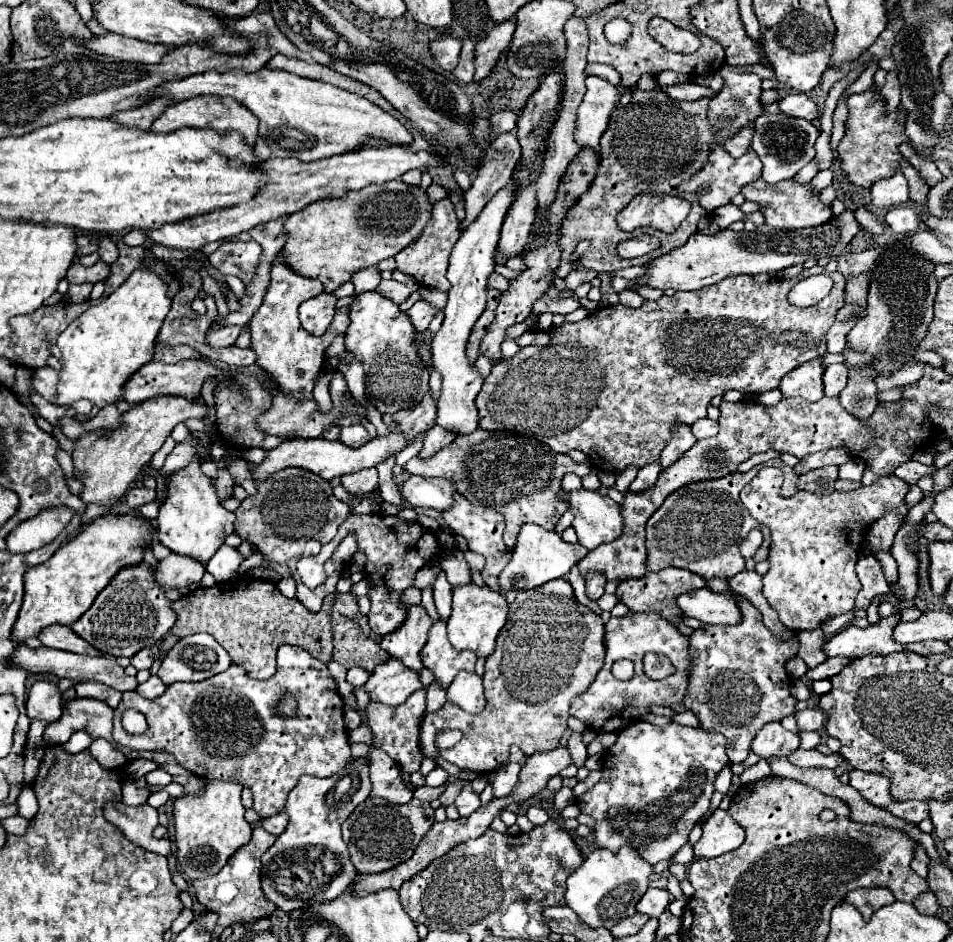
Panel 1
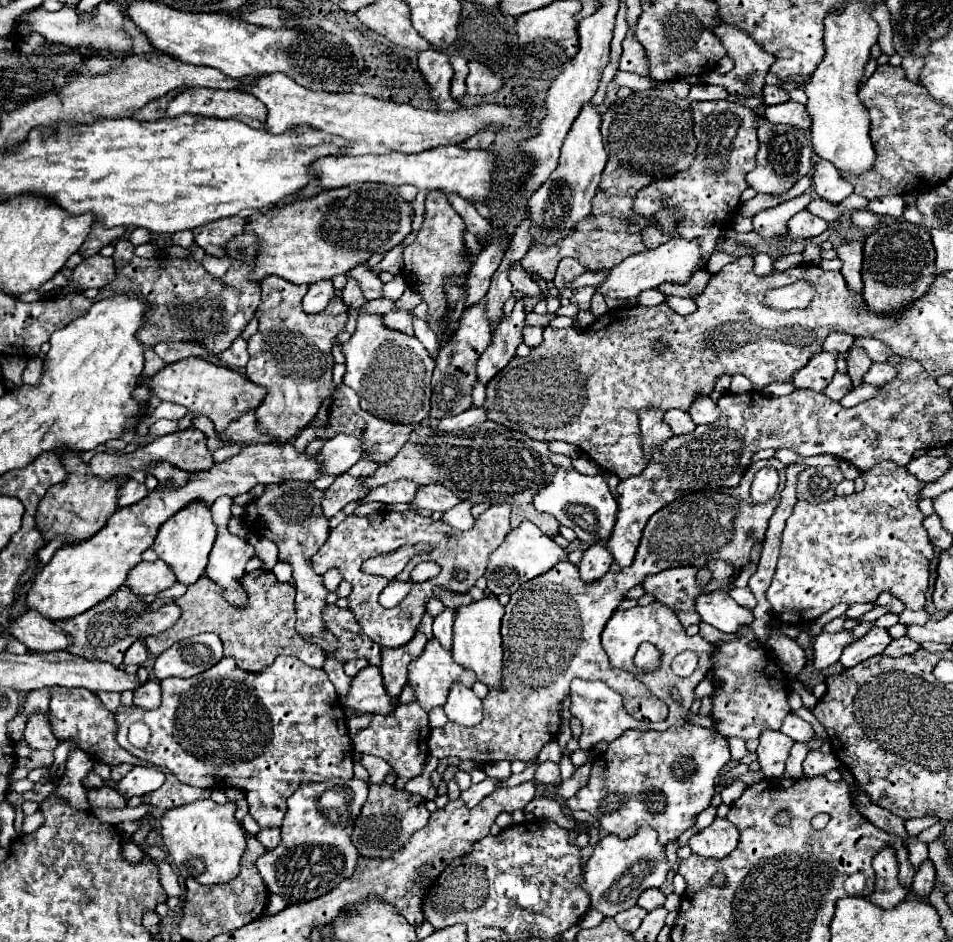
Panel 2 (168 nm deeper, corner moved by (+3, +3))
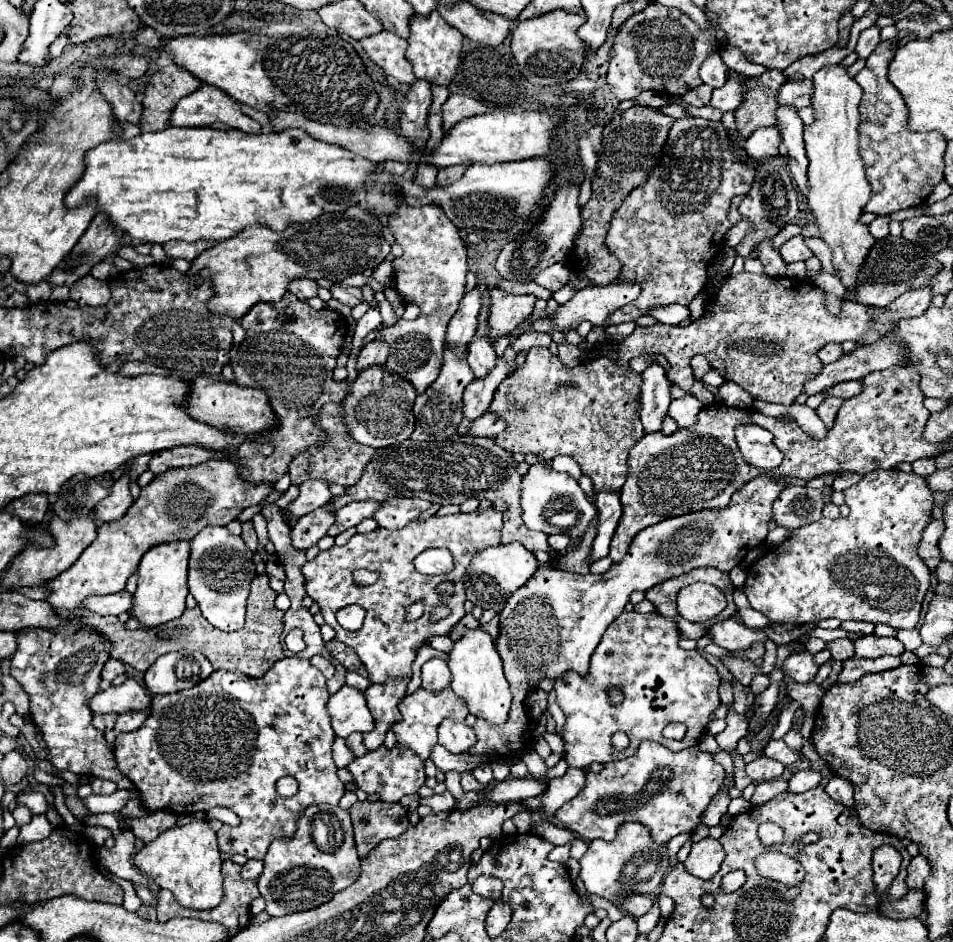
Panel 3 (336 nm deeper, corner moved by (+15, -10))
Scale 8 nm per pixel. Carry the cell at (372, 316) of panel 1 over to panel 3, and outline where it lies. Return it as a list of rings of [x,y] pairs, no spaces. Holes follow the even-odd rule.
[[[368,366],[368,370],[358,370],[356,380],[348,384],[348,394],[342,400],[344,424],[360,444],[372,448],[392,446],[410,438],[414,432],[414,400],[414,386],[408,380],[400,378],[400,374],[392,374],[386,366]]]

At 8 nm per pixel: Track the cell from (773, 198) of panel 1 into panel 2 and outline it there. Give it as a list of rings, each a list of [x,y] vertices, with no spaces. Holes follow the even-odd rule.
[[[800,211],[788,221],[788,233],[794,235],[796,239],[810,239],[828,229],[828,223],[820,217],[814,217],[808,211]]]

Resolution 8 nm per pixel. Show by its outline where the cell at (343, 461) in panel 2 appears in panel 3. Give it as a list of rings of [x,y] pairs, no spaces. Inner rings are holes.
[[[316,478],[312,482],[302,482],[300,484],[300,496],[286,508],[290,518],[296,520],[296,518],[324,506],[332,498],[328,486],[330,486],[330,482],[320,482]]]

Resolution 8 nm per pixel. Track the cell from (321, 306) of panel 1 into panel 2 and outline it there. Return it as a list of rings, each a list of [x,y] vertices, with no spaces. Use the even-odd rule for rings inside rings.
[[[322,279],[322,281],[308,285],[308,293],[304,295],[304,301],[302,301],[304,311],[306,313],[320,313],[334,295],[336,295],[336,289],[330,279]]]

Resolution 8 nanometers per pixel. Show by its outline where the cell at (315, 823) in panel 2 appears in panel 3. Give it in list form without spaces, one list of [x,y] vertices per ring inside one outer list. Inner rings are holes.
[[[308,806],[296,820],[296,834],[292,838],[278,838],[268,848],[258,890],[266,900],[266,912],[270,916],[284,916],[328,902],[336,892],[348,888],[358,872],[360,860],[354,848],[350,812],[340,806]]]

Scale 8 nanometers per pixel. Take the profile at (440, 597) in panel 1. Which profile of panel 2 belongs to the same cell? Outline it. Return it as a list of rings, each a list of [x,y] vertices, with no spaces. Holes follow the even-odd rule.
[[[444,609],[444,613],[434,619],[434,637],[446,651],[452,649],[452,625],[454,613],[450,609]]]

